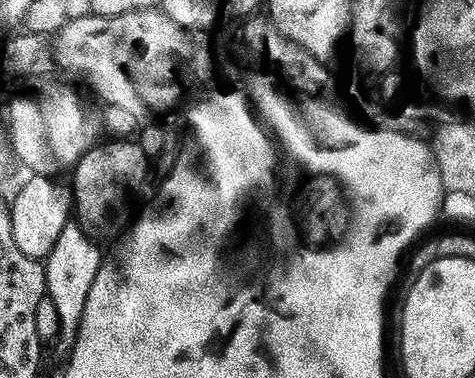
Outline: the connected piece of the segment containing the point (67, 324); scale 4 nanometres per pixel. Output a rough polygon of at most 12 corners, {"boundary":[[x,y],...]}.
{"boundary":[[79,223],[43,261],[61,337],[75,337],[102,263]]}

